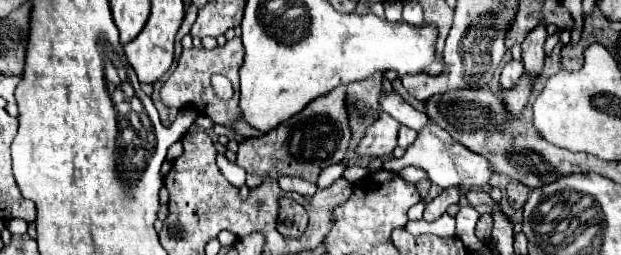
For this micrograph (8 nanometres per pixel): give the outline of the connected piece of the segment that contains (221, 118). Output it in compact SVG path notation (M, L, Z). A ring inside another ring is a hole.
M238 37L226 41L224 47L216 47L212 51L208 49L186 49L182 53L182 57L178 59L178 65L176 69L172 71L172 75L168 77L168 83L164 83L162 91L160 91L160 97L162 97L162 103L170 109L184 109L188 105L196 107L202 115L208 115L210 119L214 119L216 123L220 125L228 125L232 129L236 129L240 135L244 135L244 138L260 137L264 133L252 129L245 121L242 121L242 115L240 115L240 109L238 107L239 101L239 69L244 60L244 45ZM214 73L220 73L224 77L228 77L232 81L234 88L234 96L228 101L222 101L220 97L216 97L214 89L212 89L212 75ZM200 75L204 75L204 87L200 85Z

